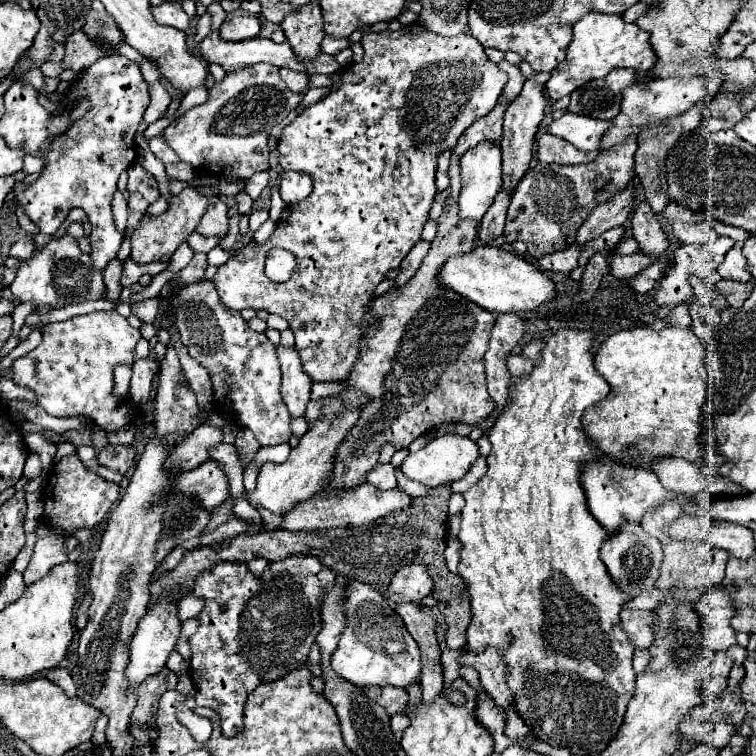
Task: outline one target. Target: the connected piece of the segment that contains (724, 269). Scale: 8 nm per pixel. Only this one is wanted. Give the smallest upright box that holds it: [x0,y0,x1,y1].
[718,245,750,283]

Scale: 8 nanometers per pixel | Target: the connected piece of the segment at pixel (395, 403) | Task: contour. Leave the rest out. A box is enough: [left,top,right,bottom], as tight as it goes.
[326,201,496,489]

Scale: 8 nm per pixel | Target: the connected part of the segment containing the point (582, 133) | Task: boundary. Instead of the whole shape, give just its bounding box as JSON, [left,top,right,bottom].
[548,113,610,151]

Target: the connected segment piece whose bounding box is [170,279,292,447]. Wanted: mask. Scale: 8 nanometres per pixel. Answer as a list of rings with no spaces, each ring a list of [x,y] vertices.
[[[208,279],[182,285],[174,293],[174,299],[170,299],[170,311],[190,357],[206,367],[212,379],[216,411],[230,415],[236,423],[248,427],[262,447],[286,443],[292,437],[290,415],[280,395],[276,347],[268,337],[252,331],[240,313],[222,307],[216,287]]]

